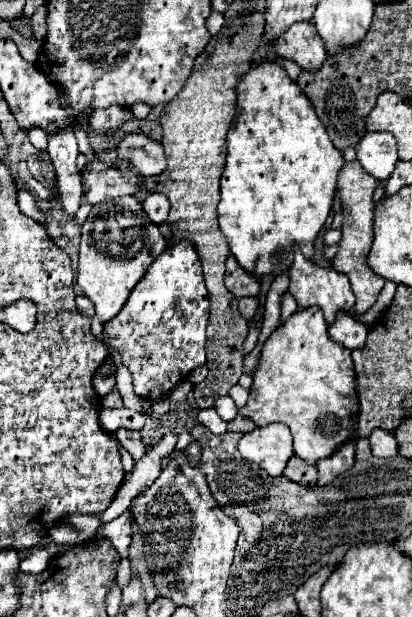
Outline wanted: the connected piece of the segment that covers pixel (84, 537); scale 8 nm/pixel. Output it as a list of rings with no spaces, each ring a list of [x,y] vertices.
[[[69,514],[65,520],[67,520],[67,522],[71,522],[71,524],[79,530],[79,537],[75,544],[84,544],[84,542],[89,542],[89,540],[91,540],[91,536],[95,536],[95,530],[101,526],[101,522],[99,522],[99,514],[95,514],[95,516]]]

